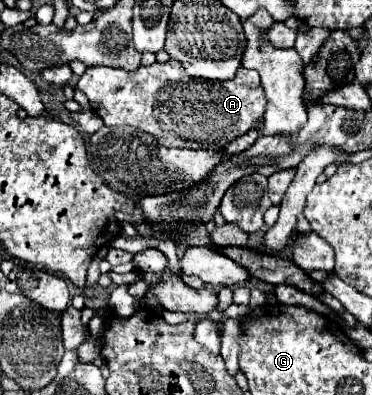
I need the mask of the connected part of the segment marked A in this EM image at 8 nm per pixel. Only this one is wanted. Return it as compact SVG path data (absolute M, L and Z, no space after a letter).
M168 60L164 64L154 62L150 66L140 66L134 72L124 72L120 68L92 66L80 76L76 88L80 88L90 100L90 108L102 118L106 126L136 126L152 134L160 146L176 148L224 148L230 140L246 134L266 110L266 96L260 86L260 76L256 70L238 68L236 78L226 82L212 82L204 78L188 76L178 60Z

